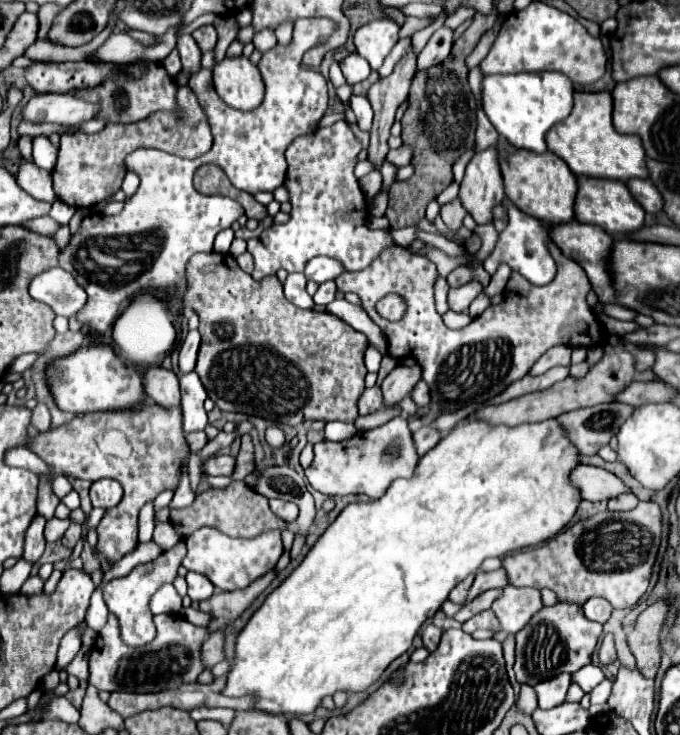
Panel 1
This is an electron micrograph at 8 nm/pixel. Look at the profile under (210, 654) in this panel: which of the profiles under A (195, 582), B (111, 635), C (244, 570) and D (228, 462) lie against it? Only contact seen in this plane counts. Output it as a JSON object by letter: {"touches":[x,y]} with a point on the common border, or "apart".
{"A":"apart","B":{"touches":[200,651]},"C":"apart","D":"apart"}

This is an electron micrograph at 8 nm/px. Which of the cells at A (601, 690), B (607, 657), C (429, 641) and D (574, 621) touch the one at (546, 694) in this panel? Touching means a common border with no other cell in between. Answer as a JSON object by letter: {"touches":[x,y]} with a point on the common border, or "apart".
{"A":"apart","B":"apart","C":"apart","D":{"touches":[552,677]}}

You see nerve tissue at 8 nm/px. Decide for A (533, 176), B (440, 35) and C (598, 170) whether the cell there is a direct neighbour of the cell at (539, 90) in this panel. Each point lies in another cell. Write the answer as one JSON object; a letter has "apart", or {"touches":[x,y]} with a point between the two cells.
{"A":{"touches":[523,148]},"B":"apart","C":{"touches":[561,120]}}

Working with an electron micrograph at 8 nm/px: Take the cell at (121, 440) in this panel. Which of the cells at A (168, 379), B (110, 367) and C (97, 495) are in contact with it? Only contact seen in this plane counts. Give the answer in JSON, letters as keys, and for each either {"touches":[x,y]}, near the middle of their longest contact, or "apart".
{"A":{"touches":[162,405]},"B":{"touches":[111,410]},"C":{"touches":[119,485]}}

